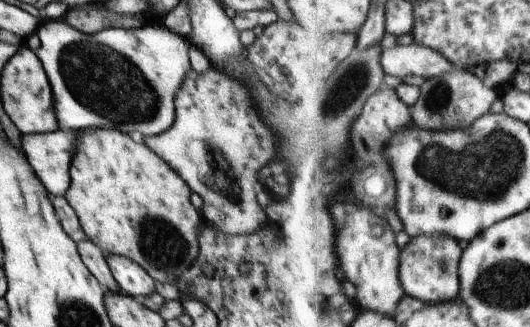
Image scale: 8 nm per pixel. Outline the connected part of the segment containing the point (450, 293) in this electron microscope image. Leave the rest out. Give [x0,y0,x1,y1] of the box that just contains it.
[401,235,464,304]

